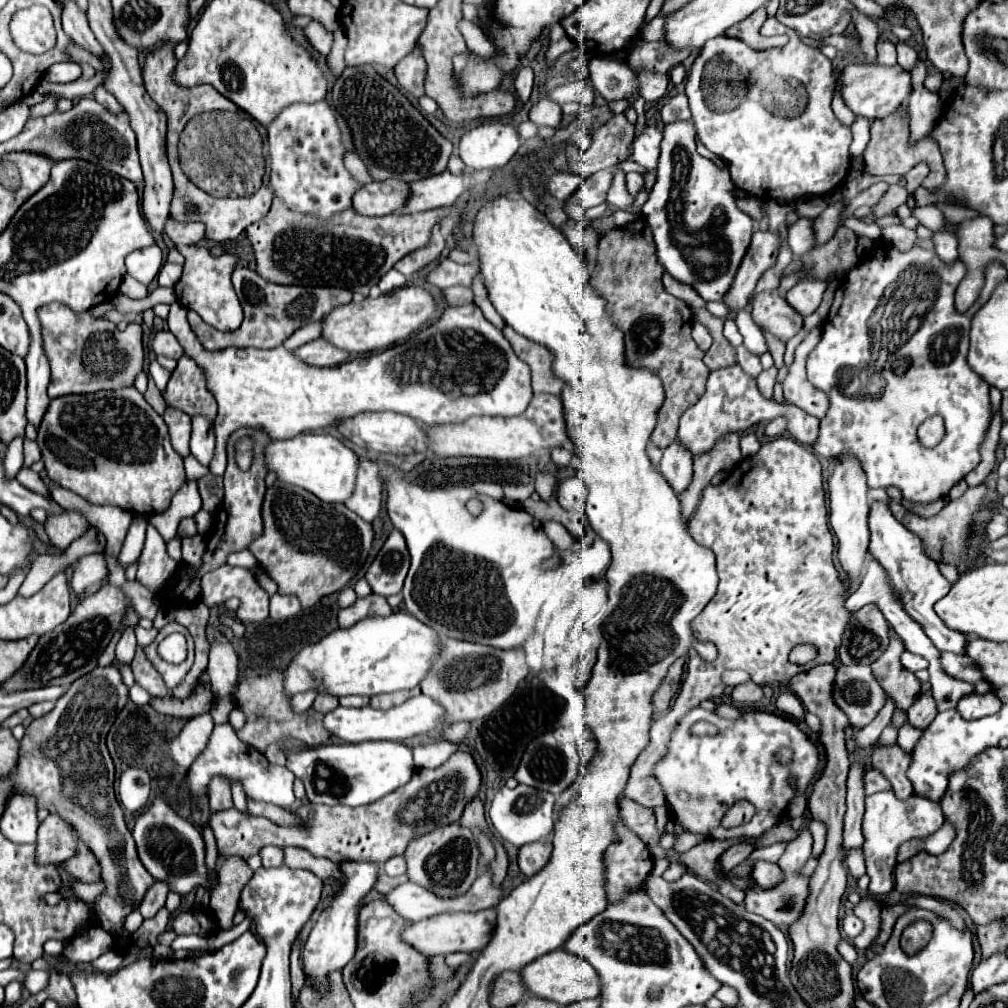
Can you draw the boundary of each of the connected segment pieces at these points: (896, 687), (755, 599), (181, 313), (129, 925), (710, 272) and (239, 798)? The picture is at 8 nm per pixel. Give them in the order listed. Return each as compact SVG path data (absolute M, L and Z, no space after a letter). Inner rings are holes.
M894 637L890 639L890 645L886 649L886 653L874 661L872 673L878 679L880 687L886 691L888 697L892 697L898 705L898 709L908 709L916 697L920 695L920 681L914 673L908 673L902 663L900 663L900 655L904 653L904 641Z
M786 437L772 439L764 443L756 455L742 459L726 475L722 483L708 485L702 491L702 499L688 523L688 531L698 545L708 547L710 551L714 551L716 557L716 569L720 577L718 591L692 621L692 629L698 641L712 641L718 647L718 659L706 663L696 655L694 649L690 649L686 677L682 681L672 711L668 711L662 719L652 723L650 743L630 767L630 779L624 793L632 801L650 809L664 805L662 789L658 789L658 781L654 781L652 765L654 761L658 761L658 757L662 757L666 743L670 739L670 729L676 725L676 721L680 721L686 709L700 705L700 701L704 699L722 695L724 683L720 677L726 669L742 669L758 685L764 685L766 681L786 683L788 679L806 669L812 669L822 663L832 663L842 643L842 633L852 619L852 613L844 607L846 599L850 597L850 591L844 587L840 571L832 559L834 537L828 527L828 511L822 487L822 467L818 459L812 455L812 451L800 445L798 441ZM798 643L816 645L820 649L820 655L814 661L806 663L804 667L792 665L788 661L788 655L792 647Z
M178 303L170 305L170 315L166 321L178 343L184 347L184 355L192 357L204 371L206 387L218 401L218 421L214 421L216 451L210 465L212 475L224 475L226 443L228 437L240 427L262 429L270 439L290 439L308 429L312 431L318 427L330 427L334 421L354 417L362 411L394 411L426 425L458 423L472 415L514 417L520 415L532 399L530 367L516 357L502 331L486 321L482 311L474 303L462 307L446 307L440 319L436 319L430 327L414 333L406 343L394 345L382 353L350 359L328 369L310 367L298 361L294 353L286 351L282 345L274 349L228 347L224 351L206 351L202 345L198 345L198 339L188 325L186 309Z
M134 911L134 913L130 913L128 917L126 917L126 921L124 921L124 931L126 933L134 933L140 925L142 925L142 921L144 921L144 917L140 915L140 911Z
M692 121L668 123L662 135L658 179L642 207L658 247L658 261L666 273L692 285L706 301L722 301L722 293L730 289L730 281L734 281L734 273L750 245L754 223L736 207L736 199L730 193L734 183L728 169L720 169L710 159L698 155ZM712 249L726 251L728 255L704 253Z
M232 782L231 792L232 792L234 807L236 807L240 811L248 813L246 805L246 796L244 794L241 784L238 782Z

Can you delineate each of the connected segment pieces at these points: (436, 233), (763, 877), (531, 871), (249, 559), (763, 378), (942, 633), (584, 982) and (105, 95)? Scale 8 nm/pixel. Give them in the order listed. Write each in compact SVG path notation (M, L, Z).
M436 223L434 229L432 229L432 237L430 237L428 245L424 245L424 247L420 247L420 249L408 253L406 257L402 257L402 259L394 265L394 269L398 269L402 275L406 275L406 277L410 279L412 273L416 273L416 271L422 269L424 265L436 261L436 259L440 257L442 249L444 249L444 237L440 235L440 223Z
M758 861L758 885L762 885L764 889L770 889L770 887L776 887L780 885L780 881L784 879L784 873L778 865L772 865L772 863L766 863L766 861Z
M550 837L520 847L520 853L518 853L520 871L522 871L526 877L536 875L536 873L542 871L544 865L550 861L550 855L552 855L552 839L550 839Z
M244 549L244 551L230 553L228 565L234 565L234 567L248 567L248 565L258 565L258 561L256 561L256 557L254 557L248 549Z
M770 367L770 369L764 369L760 375L758 375L758 389L760 393L766 397L766 399L772 399L772 387L776 383L776 367Z
M874 501L870 505L870 517L868 517L868 531L870 531L870 545L868 553L886 569L892 585L902 597L904 611L922 625L924 633L930 637L934 647L938 651L950 651L950 653L964 653L966 645L966 635L948 629L946 623L934 613L934 603L944 597L950 591L948 579L938 571L936 561L932 561L924 553L922 539L916 537L912 531L908 531L902 523L894 519L890 513L890 507L882 501Z
M556 949L554 953L546 953L546 955L538 957L536 961L532 961L530 965L526 965L520 971L520 977L524 981L526 991L532 997L548 999L562 1007L570 1005L574 1001L598 997L598 975L594 973L594 969L588 963L584 963L580 957L574 957L572 953L566 953L562 949Z
M102 85L100 87L96 87L96 91L94 91L94 99L102 105L102 107L106 107L110 113L122 113L124 109L122 109L122 105L116 101L116 97L112 95L112 93L108 93Z

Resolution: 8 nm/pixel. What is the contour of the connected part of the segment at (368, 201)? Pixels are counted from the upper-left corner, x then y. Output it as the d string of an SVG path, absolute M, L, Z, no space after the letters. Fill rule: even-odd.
M398 179L372 181L354 193L352 209L360 215L390 215L400 211L408 195L408 185Z

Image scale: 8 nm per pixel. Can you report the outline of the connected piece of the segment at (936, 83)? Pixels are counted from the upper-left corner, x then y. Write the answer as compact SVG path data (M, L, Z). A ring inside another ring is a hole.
M928 61L928 79L926 79L926 89L936 91L942 83L942 73L938 73L938 69Z

